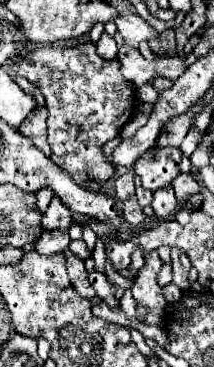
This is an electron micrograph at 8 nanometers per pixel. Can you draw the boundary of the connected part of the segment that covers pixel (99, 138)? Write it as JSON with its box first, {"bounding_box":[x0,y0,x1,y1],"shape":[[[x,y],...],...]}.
{"bounding_box":[19,42,137,188],"shape":[[[83,42],[73,48],[55,48],[51,44],[39,46],[29,52],[19,64],[19,76],[33,82],[41,94],[45,96],[45,108],[49,110],[47,118],[47,144],[51,146],[51,160],[65,168],[79,186],[87,186],[91,182],[105,188],[105,184],[115,176],[115,168],[103,154],[103,144],[113,140],[123,124],[127,124],[135,112],[137,90],[131,82],[123,78],[119,72],[119,60],[105,60],[95,52],[93,42]]]}

